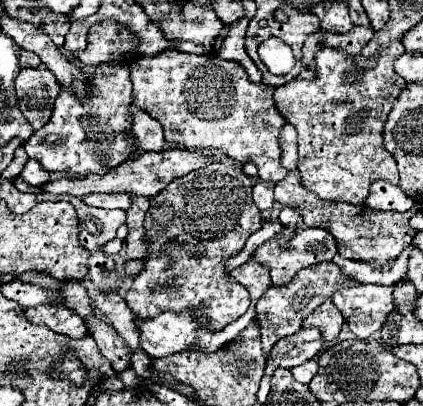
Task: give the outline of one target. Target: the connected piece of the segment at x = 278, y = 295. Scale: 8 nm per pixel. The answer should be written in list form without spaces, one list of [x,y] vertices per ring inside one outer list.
[[[321,262],[321,264],[309,266],[305,270],[299,270],[293,276],[293,280],[281,288],[271,286],[257,302],[257,322],[261,328],[263,352],[269,354],[271,348],[275,346],[275,342],[289,336],[289,334],[295,334],[301,328],[303,318],[307,314],[311,314],[321,302],[331,298],[337,290],[341,290],[345,286],[353,286],[353,284],[357,284],[357,280],[349,280],[349,276],[345,276],[337,264]]]

